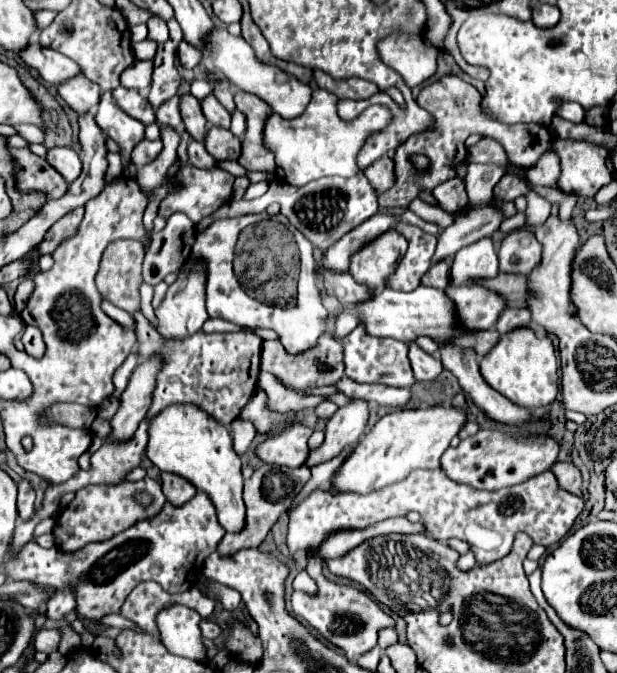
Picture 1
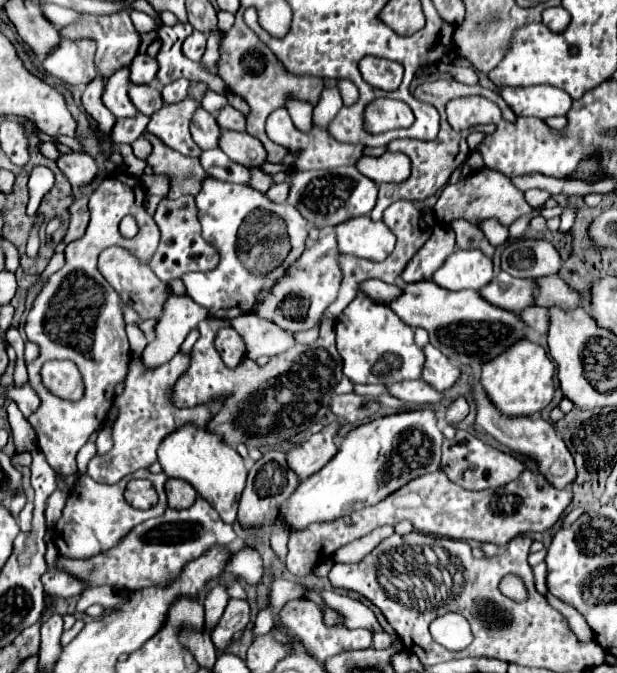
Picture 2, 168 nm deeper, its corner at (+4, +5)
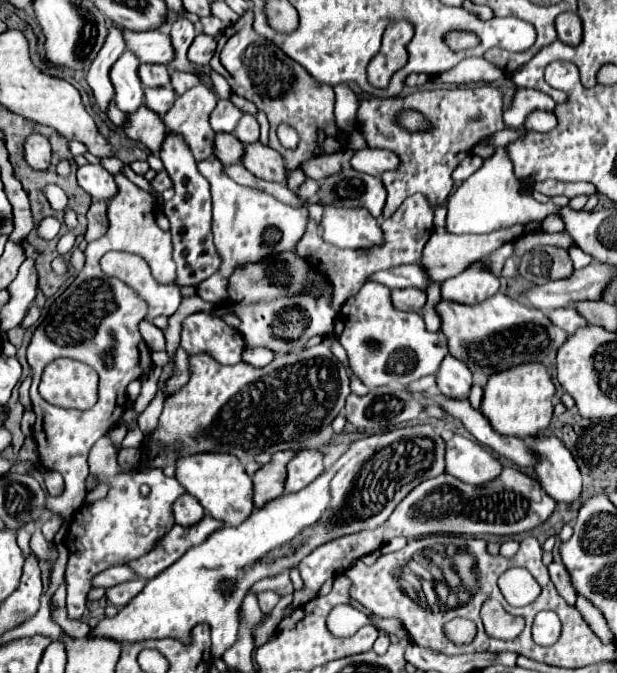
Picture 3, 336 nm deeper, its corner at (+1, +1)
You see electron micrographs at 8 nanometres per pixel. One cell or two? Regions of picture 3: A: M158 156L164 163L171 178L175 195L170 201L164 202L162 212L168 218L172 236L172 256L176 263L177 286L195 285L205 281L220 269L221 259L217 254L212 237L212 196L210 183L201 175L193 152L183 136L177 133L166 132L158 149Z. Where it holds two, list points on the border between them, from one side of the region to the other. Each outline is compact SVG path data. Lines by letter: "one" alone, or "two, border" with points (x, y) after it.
A: one

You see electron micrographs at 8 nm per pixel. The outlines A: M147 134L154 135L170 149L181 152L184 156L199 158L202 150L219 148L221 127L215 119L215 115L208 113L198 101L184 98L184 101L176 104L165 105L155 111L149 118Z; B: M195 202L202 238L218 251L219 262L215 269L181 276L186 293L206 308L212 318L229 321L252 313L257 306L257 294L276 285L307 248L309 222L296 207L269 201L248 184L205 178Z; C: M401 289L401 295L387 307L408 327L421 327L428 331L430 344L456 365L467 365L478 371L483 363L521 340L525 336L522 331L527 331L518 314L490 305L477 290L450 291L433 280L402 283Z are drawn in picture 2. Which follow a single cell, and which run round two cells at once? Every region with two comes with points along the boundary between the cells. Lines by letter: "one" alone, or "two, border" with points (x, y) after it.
A: two, border (199, 105), (191, 116), (189, 129), (192, 140), (201, 150)
B: one
C: one

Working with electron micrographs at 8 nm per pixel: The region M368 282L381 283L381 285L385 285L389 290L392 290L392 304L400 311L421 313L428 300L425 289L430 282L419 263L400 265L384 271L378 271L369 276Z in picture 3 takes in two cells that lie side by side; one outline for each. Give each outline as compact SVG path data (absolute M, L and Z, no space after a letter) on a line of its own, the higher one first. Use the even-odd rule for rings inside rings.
M419 263L400 265L384 271L378 271L369 276L368 282L381 283L389 290L405 289L407 287L425 290L428 283L430 283Z
M407 287L392 290L392 304L400 311L421 313L427 300L428 296L424 289Z

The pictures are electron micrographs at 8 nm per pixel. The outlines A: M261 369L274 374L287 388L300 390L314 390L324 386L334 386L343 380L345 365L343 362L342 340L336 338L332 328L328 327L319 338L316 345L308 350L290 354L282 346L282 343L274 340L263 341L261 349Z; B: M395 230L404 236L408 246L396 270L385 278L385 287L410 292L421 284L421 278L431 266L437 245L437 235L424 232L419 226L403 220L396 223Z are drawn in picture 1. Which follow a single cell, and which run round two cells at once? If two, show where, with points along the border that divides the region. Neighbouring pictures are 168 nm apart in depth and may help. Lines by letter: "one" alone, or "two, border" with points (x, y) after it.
A: one
B: one

